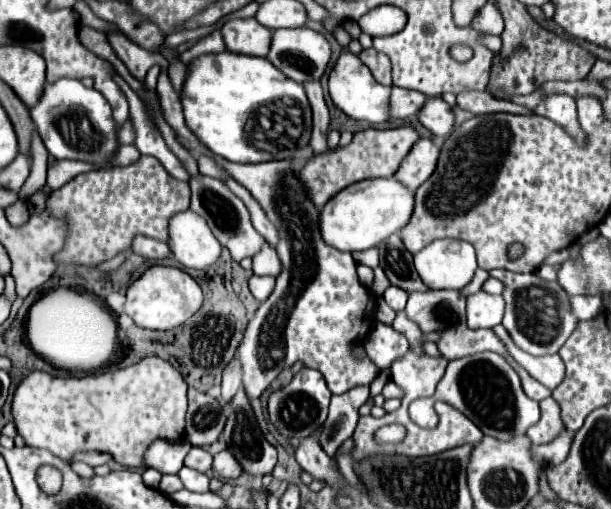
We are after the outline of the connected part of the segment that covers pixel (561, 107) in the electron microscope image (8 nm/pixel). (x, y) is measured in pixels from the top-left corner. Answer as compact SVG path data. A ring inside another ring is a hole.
M548 95L538 103L534 113L560 123L568 133L576 135L576 139L580 139L580 143L584 141L584 135L580 131L578 119L576 119L576 103L570 95Z

